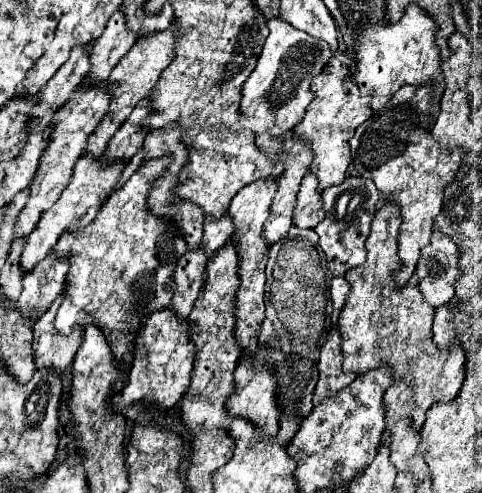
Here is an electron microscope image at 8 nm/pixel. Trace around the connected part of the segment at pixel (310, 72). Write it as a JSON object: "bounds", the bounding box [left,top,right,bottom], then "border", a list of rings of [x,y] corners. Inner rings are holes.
{"bounds":[240,19,332,137],"border":[[[270,19],[268,23],[270,35],[264,43],[264,49],[256,61],[254,71],[242,85],[242,101],[240,101],[240,123],[244,129],[252,133],[270,133],[272,137],[280,137],[292,129],[304,115],[304,109],[312,101],[310,81],[324,69],[330,61],[332,53],[318,53],[326,49],[326,43],[310,37],[304,31],[294,29],[286,21]]]}

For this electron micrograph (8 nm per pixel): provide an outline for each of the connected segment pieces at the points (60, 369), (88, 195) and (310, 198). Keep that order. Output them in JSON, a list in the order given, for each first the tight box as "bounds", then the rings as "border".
[{"bounds":[32,293,82,375],"border":[[[62,293],[52,303],[52,307],[36,321],[34,339],[32,339],[32,355],[36,357],[36,369],[52,369],[58,375],[64,375],[74,361],[74,355],[82,343],[82,329],[76,327],[72,335],[58,335],[54,329],[54,317],[60,307]]]},{"bounds":[20,155,126,275],"border":[[[84,155],[78,159],[78,163],[74,165],[70,183],[64,187],[58,201],[46,213],[42,213],[38,227],[32,231],[32,235],[28,237],[28,241],[24,245],[24,251],[20,255],[22,275],[28,273],[28,269],[34,269],[52,251],[54,243],[60,239],[62,233],[78,233],[80,229],[84,229],[84,225],[88,225],[88,221],[92,221],[92,217],[96,217],[96,209],[106,201],[108,193],[112,193],[114,183],[122,175],[124,167],[126,167],[126,163],[122,163],[122,161],[102,167],[102,161],[92,159],[90,155]]]},{"bounds":[292,175,324,229],"border":[[[306,175],[296,195],[296,207],[292,211],[292,223],[300,229],[314,229],[324,219],[322,197],[316,191],[316,177]]]}]

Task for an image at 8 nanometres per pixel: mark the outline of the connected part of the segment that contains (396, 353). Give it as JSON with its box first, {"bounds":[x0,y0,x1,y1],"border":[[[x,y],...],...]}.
{"bounds":[340,203,466,433],"border":[[[384,203],[372,221],[370,237],[366,239],[366,263],[344,275],[350,283],[350,293],[340,311],[340,349],[344,357],[344,373],[364,375],[380,365],[388,365],[394,381],[412,385],[414,409],[410,419],[412,429],[418,433],[424,423],[424,413],[434,403],[448,403],[458,395],[464,381],[466,357],[458,343],[452,343],[450,351],[436,349],[432,343],[434,309],[424,303],[416,285],[408,283],[402,289],[394,287],[392,273],[400,269],[398,227],[400,211],[392,203]]]}

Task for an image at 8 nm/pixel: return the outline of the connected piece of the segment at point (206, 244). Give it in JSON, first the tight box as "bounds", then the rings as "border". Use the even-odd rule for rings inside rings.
{"bounds":[202,215,234,259],"border":[[[222,215],[220,219],[206,219],[204,221],[204,235],[202,235],[202,249],[208,249],[208,259],[216,255],[216,251],[220,247],[224,247],[224,243],[232,237],[234,227],[232,227],[232,217]]]}

